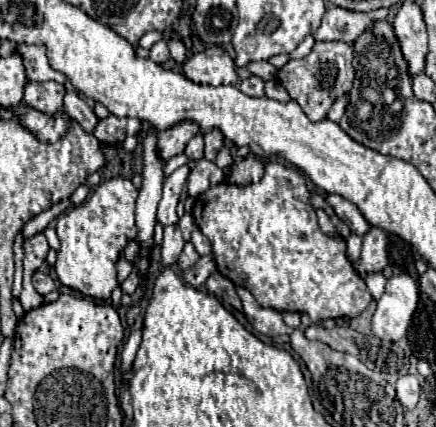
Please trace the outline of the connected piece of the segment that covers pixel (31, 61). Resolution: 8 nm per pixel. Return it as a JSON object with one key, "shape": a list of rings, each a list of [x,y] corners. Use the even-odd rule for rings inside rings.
{"shape":[[[18,45],[18,53],[22,53],[22,57],[24,57],[26,75],[30,81],[50,81],[50,79],[54,79],[58,83],[66,81],[66,75],[62,75],[50,67],[44,45]]]}

